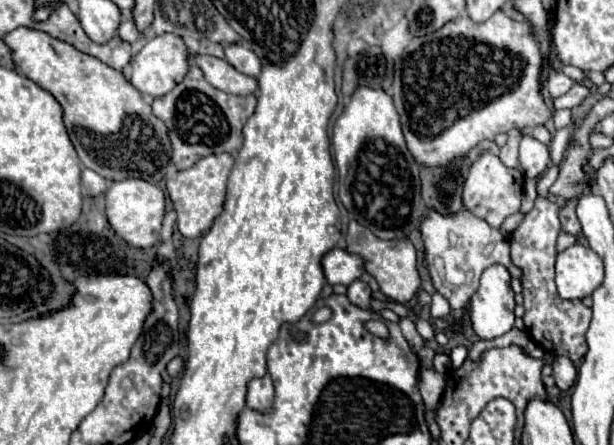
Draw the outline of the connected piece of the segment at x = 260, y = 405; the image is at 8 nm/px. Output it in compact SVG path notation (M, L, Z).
M265 374L263 378L249 380L247 400L245 400L249 408L255 408L259 412L267 412L273 404L273 396L275 396L275 390L273 390L273 382L271 382L269 374Z

